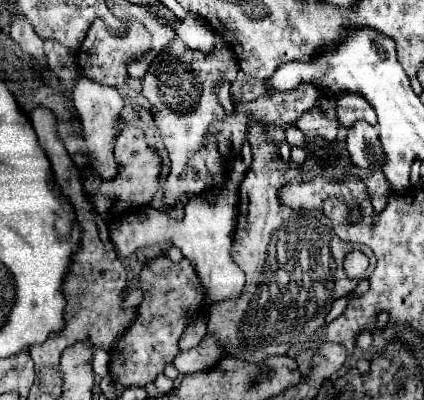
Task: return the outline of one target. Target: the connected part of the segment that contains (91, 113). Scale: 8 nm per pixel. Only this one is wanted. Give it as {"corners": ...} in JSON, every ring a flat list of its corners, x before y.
{"corners":[[77,73,73,103,77,109,79,121,83,125,83,139,87,143,89,161,91,161,95,175,101,179,115,179,119,175,119,163,113,155,113,149,115,149,115,141,117,141,117,121,119,121,121,111,125,107,123,97,119,95,117,89,101,85,101,83,91,83,87,77]]}

